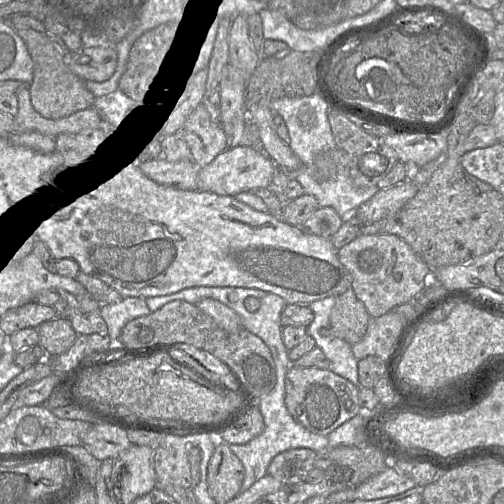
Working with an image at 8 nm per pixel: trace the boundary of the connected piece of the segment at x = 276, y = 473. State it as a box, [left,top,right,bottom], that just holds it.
[267,448,316,485]

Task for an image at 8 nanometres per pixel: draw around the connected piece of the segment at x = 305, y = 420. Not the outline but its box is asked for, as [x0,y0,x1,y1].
[285,362,359,436]

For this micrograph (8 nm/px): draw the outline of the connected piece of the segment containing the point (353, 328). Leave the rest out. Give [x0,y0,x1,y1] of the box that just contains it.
[329,288,369,346]

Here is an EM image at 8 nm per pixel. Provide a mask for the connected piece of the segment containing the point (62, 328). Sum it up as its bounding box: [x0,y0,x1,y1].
[35,317,78,357]

